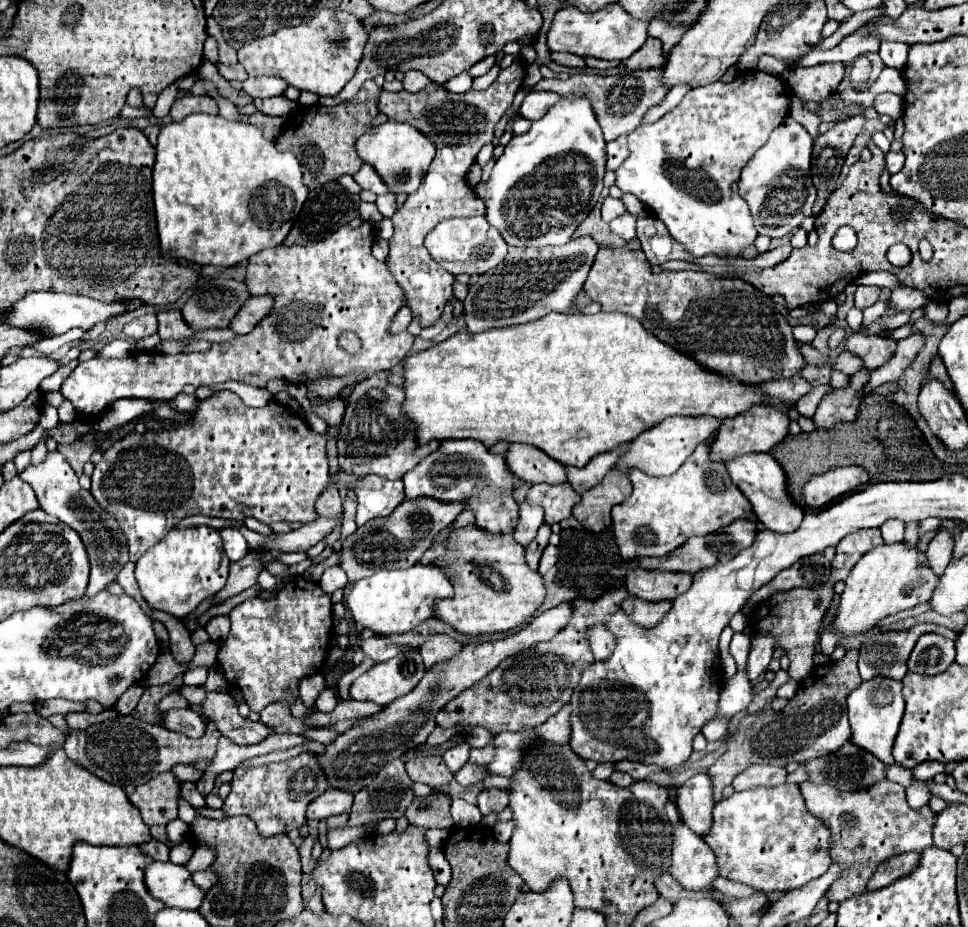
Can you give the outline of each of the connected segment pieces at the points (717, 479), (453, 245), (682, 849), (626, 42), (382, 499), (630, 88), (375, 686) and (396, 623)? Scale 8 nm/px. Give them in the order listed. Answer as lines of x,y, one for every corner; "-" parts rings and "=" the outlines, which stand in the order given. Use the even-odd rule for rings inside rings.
700,443
696,451
684,461
684,465
668,477
654,477
640,469
630,469
630,481
634,485
632,495
612,507
612,521
614,521
614,535
620,547
620,555
628,561
634,557
662,557
680,547
692,535
708,535
718,531
720,527
732,523
734,519
748,519
752,517
752,505
740,493
740,489
730,481
730,475
724,463
716,463
710,459
710,445
=
484,215
480,217
460,217
460,219
446,219
442,223
438,223
426,237
424,241
428,253
452,275
460,275
460,273
486,273
492,267
500,265
502,259
506,257
506,249
508,245
504,243
502,235
492,229
486,221
=
684,821
672,825
672,863
670,875
692,891
714,891
712,883
718,879
718,867
710,847
692,833
=
612,3
594,13
582,13
572,5
562,5
548,29
546,41
550,51
566,51
580,57
598,57
598,59
628,59
638,51
648,39
648,23
630,17
618,3
=
366,475
364,479
352,485
352,491
358,497
356,523
364,525
368,519
384,517
394,511
394,507
404,499
402,481
380,479
378,475
=
664,67
632,71
632,73
626,73
626,75
608,75
608,77
594,75
594,73
578,73
578,75
570,75
566,81
542,79
532,89
534,91
552,91
552,93
560,93
560,95
566,95
566,97
588,95
590,101
592,101
596,119
598,119
598,123
604,131
604,139
612,141
620,135
632,133
640,125
640,121
644,119
646,111
662,103
662,99
670,91
662,83
662,73
664,73
=
416,649
398,653
396,657
372,665
350,687
352,699
374,701
382,707
410,693
424,677
424,663
=
412,565
410,569
402,571
378,571
376,575
370,575
368,579
360,579
352,585
348,591
346,609
350,611
352,619
362,625
364,629
370,629
374,635
386,637
394,633
408,633
426,619
430,619
432,603
440,597
452,597
454,589
450,581
444,577
444,573
432,565

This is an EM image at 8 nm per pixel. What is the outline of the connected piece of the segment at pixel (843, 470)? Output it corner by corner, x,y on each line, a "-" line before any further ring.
836,467
814,475
802,489
802,507
822,509
830,501
846,495
846,491
856,491
860,485
868,483
868,479
862,467

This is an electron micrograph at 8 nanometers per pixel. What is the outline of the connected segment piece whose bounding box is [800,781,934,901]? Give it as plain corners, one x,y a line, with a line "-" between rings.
802,781
800,791
808,813
830,827
830,843
834,843
830,847
830,857
848,867
844,877
828,889
826,897
830,901
844,901
864,893
866,881
882,861
906,851
922,851
932,845
934,813
928,805
914,811
906,801
904,787
898,783
884,781
864,791
846,793
838,791
836,787
828,787
826,783

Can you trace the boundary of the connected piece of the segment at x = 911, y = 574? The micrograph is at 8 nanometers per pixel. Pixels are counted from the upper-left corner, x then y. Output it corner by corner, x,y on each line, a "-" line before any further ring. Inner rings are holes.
898,541
870,549
856,563
844,583
846,587
840,595
836,619
832,621
832,633
838,635
840,641
872,631
888,615
896,615
900,611
926,603
932,597
938,577
928,567
928,557
918,549
918,543
906,545
904,541

